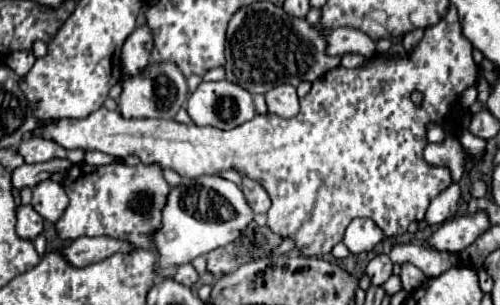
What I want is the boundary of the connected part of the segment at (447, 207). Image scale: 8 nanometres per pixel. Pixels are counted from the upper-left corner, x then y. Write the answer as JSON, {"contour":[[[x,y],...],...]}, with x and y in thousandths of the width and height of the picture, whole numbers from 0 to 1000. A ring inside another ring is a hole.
{"contour":[[[902,600],[886,633],[878,633],[850,705],[850,725],[862,738],[886,731],[890,718],[906,711],[914,692],[914,666],[918,666],[918,600]]]}

